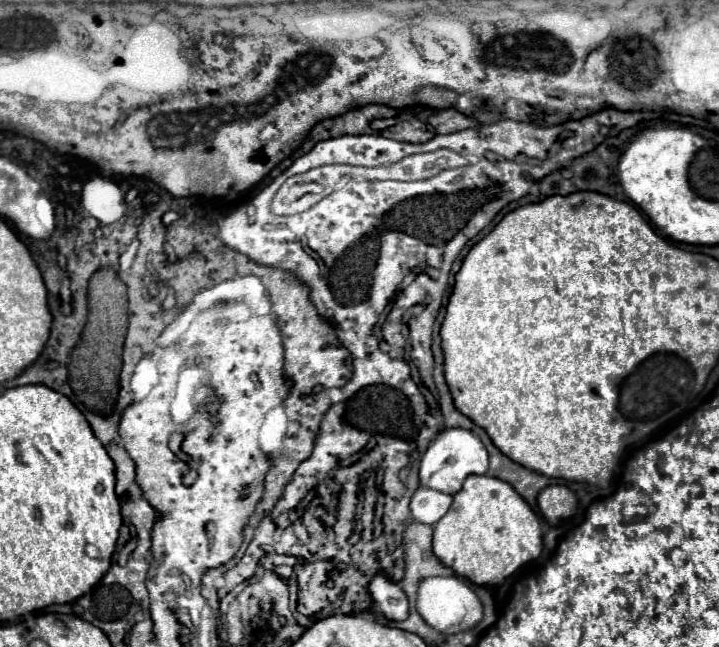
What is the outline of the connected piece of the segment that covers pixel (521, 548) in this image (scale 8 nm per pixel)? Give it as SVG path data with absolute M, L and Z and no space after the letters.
M469 476L463 484L463 490L453 496L453 504L449 512L435 524L433 534L433 552L435 556L449 568L453 568L459 576L469 578L473 584L495 586L509 578L523 564L539 558L543 548L541 540L541 524L531 506L513 490L511 484L501 482L491 476Z

